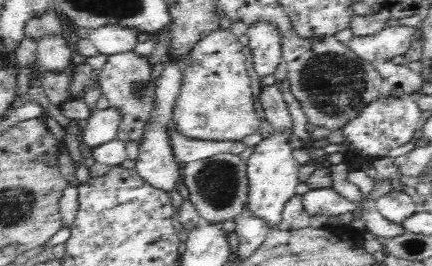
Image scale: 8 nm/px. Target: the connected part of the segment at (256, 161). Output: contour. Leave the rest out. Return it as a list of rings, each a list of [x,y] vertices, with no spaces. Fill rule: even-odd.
[[[292,126],[273,128],[269,137],[263,138],[254,146],[253,153],[246,161],[250,210],[267,221],[271,228],[282,220],[281,211],[285,203],[295,195],[295,187],[300,183],[301,164],[293,158],[294,149],[289,144],[292,136]]]

